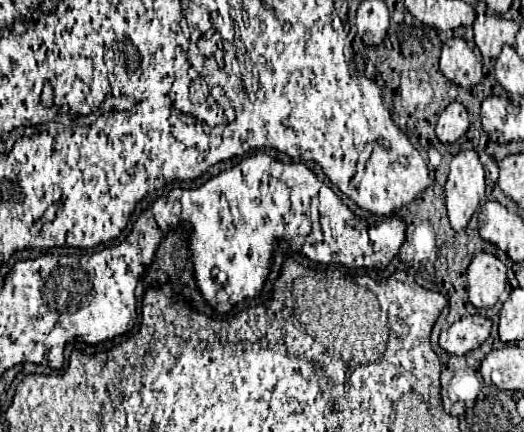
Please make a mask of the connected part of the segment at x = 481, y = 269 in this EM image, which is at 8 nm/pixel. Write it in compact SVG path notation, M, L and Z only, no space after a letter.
M481 251L473 255L467 269L469 301L477 309L493 307L499 301L499 295L505 291L505 279L507 279L505 273L507 273L505 263L493 253Z

